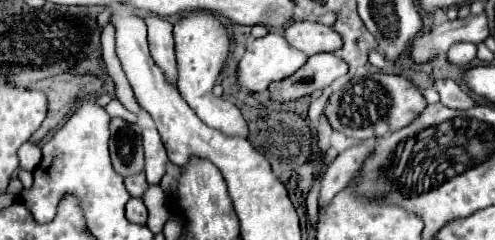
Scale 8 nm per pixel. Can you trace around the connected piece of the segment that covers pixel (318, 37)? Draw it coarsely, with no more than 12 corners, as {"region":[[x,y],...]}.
{"region":[[314,21],[290,23],[284,37],[306,55],[332,53],[340,35]]}

